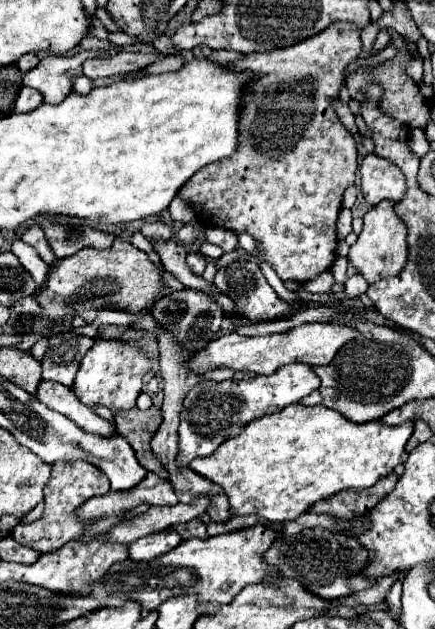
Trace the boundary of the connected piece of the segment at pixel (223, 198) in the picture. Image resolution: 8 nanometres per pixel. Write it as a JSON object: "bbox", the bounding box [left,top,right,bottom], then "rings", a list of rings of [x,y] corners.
{"bbox":[178,21,362,281],"rings":[[[336,21],[322,33],[292,47],[252,53],[242,61],[230,63],[230,67],[236,71],[250,69],[256,75],[256,81],[250,83],[242,99],[240,149],[232,157],[222,159],[220,163],[210,163],[202,171],[194,173],[184,189],[178,191],[178,197],[192,203],[202,225],[250,233],[282,281],[312,281],[328,271],[336,259],[336,221],[340,201],[346,187],[354,183],[358,153],[354,137],[330,107],[330,99],[338,97],[344,67],[362,51],[360,31],[362,29],[350,21]]]}

